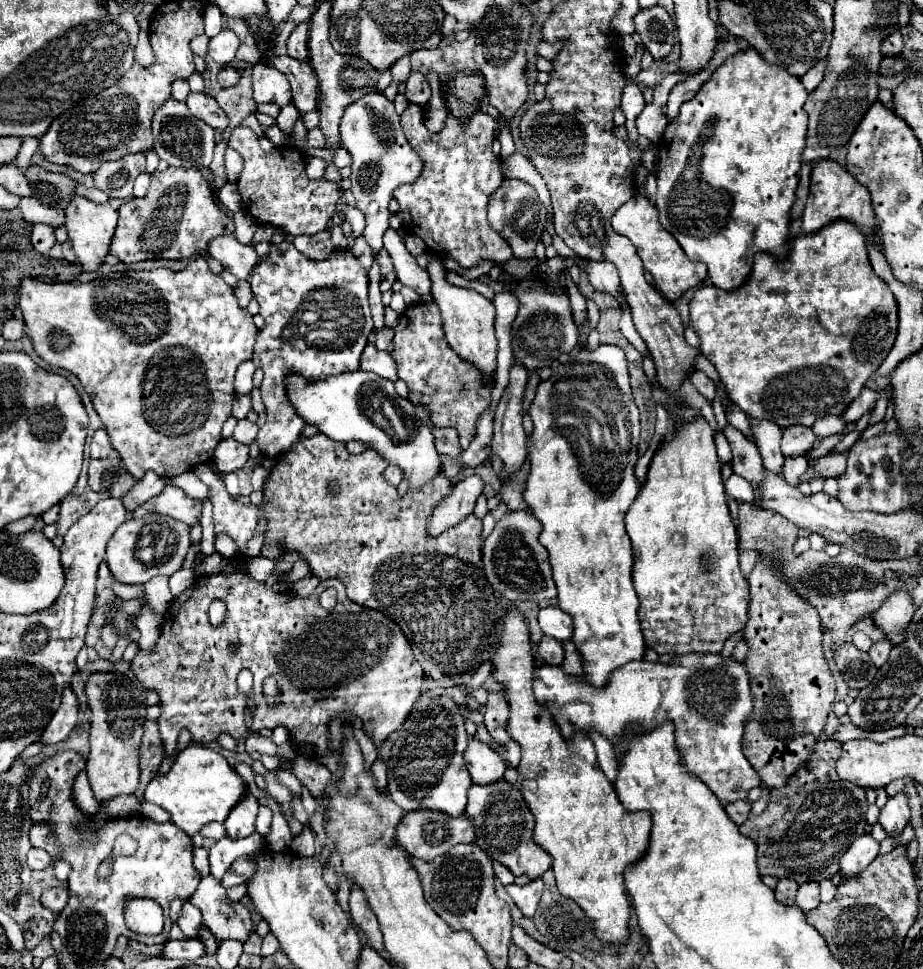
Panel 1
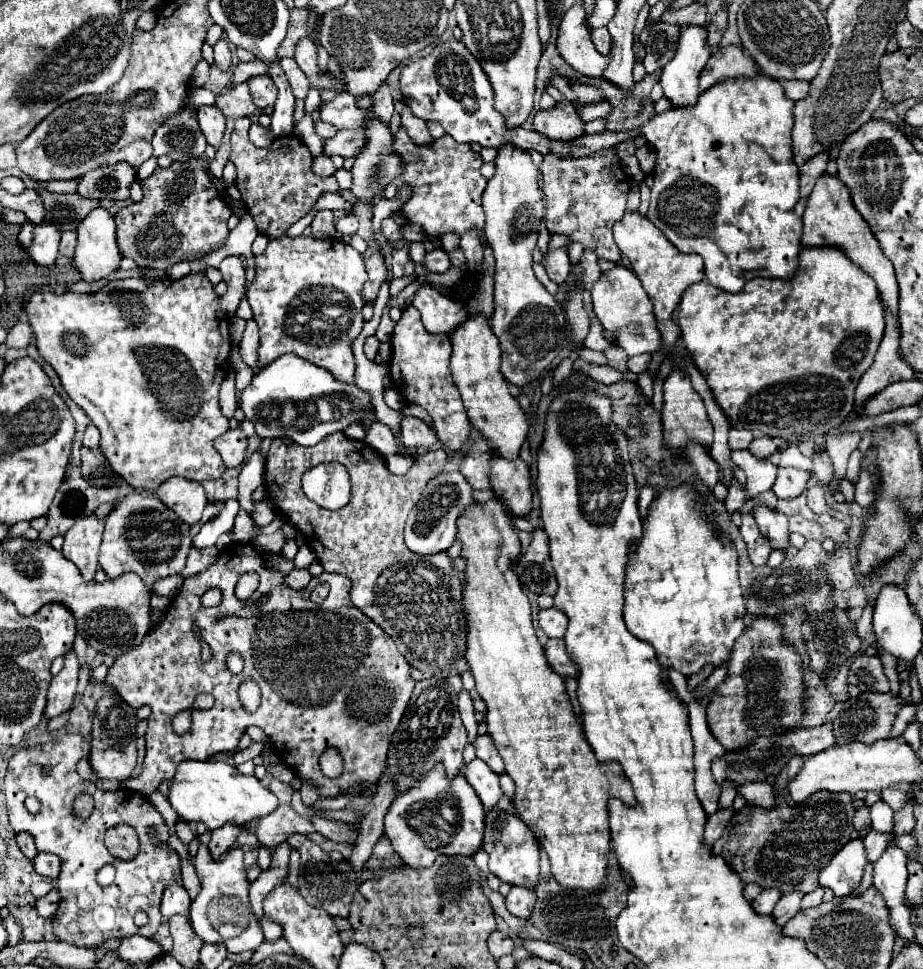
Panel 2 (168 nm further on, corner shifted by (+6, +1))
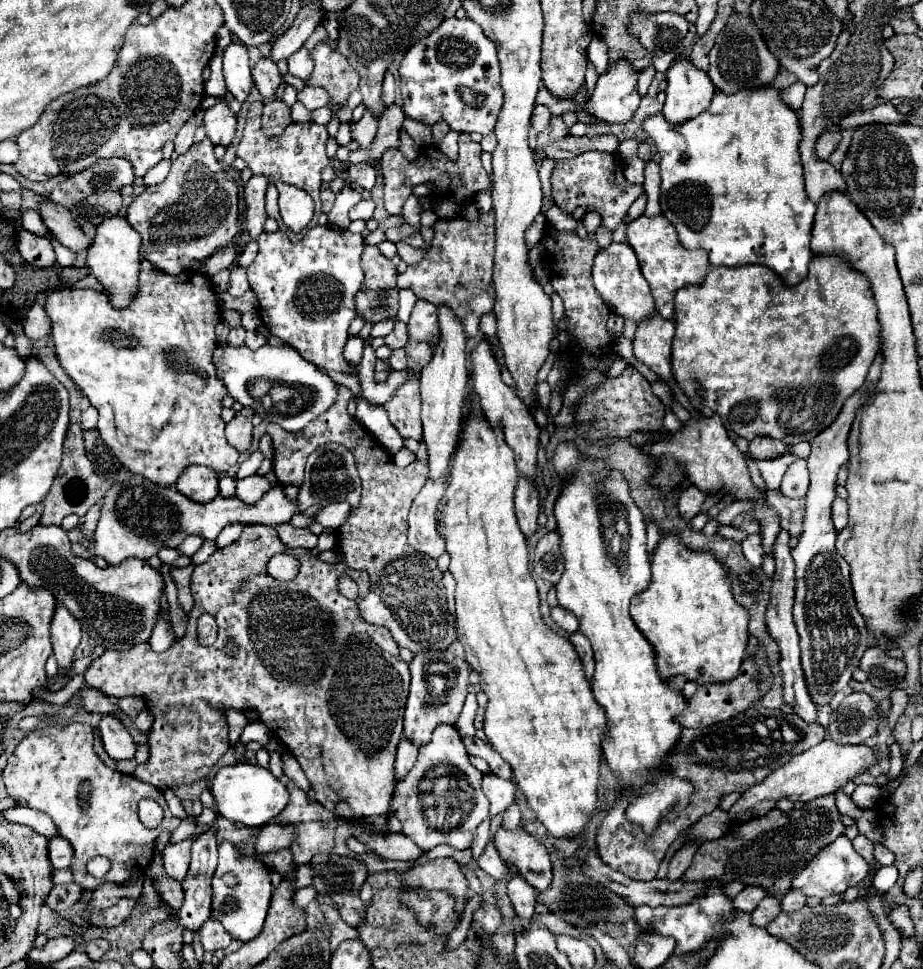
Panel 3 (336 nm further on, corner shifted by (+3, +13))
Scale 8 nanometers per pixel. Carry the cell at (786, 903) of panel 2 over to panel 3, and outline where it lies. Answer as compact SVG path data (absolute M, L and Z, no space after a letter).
M765 896L761 904L753 910L753 924L767 926L781 912L781 900L775 896Z

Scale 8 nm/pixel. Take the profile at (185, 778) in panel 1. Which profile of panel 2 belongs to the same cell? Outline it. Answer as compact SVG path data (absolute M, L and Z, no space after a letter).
M210 760L182 762L176 770L168 800L184 822L204 822L210 830L216 830L228 822L244 826L252 820L268 816L278 808L278 798L268 788L264 788L256 776L244 776L236 770L236 766Z

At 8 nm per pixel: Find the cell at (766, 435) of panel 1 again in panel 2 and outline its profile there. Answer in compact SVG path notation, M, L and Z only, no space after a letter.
M780 468L778 470L778 478L772 486L772 492L780 498L780 500L792 500L798 498L806 488L808 488L808 480L810 480L810 472L808 470L800 470L800 468Z

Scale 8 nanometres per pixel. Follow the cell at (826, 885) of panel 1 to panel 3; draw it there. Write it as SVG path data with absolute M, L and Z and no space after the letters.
M789 890L789 892L783 896L781 906L783 906L785 912L787 912L787 910L791 912L791 910L799 910L799 908L803 908L805 902L807 902L807 896L803 896L801 890Z

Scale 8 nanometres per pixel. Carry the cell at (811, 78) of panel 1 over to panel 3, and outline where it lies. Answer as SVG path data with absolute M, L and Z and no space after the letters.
M795 82L791 86L787 86L783 92L781 92L781 98L783 102L787 102L793 110L797 110L801 106L801 100L803 100L803 94L805 94L805 88L801 82Z

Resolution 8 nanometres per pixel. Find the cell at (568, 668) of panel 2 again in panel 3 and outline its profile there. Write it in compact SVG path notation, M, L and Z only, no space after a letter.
M573 632L573 634L569 636L569 642L575 646L579 658L585 662L585 674L587 674L587 678L591 680L591 678L593 678L593 670L595 670L595 660L593 660L593 650L591 650L589 640L587 640L581 632Z

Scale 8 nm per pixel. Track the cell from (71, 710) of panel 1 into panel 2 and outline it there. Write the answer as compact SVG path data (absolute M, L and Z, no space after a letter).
M70 650L64 656L64 668L60 674L56 674L50 682L48 688L48 704L46 704L46 718L60 716L62 712L68 712L74 704L74 694L76 694L76 684L78 684L78 658L76 652Z

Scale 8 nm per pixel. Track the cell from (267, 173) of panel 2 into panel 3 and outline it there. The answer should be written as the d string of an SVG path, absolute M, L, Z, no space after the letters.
M253 102L249 106L249 112L247 112L247 118L245 118L245 130L243 130L243 138L237 146L237 156L241 156L245 162L247 162L247 168L253 172L253 174L261 174L269 180L269 186L267 186L267 216L275 218L279 222L279 229L285 232L292 242L297 242L305 236L306 232L301 231L298 234L291 232L282 221L279 208L277 208L277 186L275 182L287 182L287 184L293 184L293 186L299 186L303 190L307 190L315 202L315 214L313 214L313 220L309 222L306 230L313 228L317 224L317 218L321 214L321 202L319 202L319 190L321 190L321 170L325 166L333 168L337 174L341 174L347 166L339 166L339 162L331 160L327 154L325 154L325 140L329 138L327 134L327 128L321 126L321 124L315 124L315 122L293 122L285 128L285 132L277 138L267 138L263 132L261 132L261 102Z

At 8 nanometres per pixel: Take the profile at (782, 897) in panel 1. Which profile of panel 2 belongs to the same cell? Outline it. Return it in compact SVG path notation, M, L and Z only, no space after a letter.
M766 888L762 890L754 900L752 900L752 906L754 906L754 912L758 914L770 914L772 908L776 906L776 902L780 900L780 892L776 888Z

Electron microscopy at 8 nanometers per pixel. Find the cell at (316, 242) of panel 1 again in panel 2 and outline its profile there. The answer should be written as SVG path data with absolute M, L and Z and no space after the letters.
M320 210L316 218L312 220L312 236L314 238L334 238L336 228L334 228L334 218L330 210Z

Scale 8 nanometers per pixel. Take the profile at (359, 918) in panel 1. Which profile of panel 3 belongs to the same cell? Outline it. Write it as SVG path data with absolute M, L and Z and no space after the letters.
M401 740L397 746L397 760L395 760L395 782L401 782L407 772L413 768L417 760L417 746L409 744L409 740Z

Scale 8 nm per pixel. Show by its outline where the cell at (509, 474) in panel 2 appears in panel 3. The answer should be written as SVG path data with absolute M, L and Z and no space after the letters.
M519 476L519 484L515 490L515 512L525 536L531 536L537 530L537 514L539 514L539 492L533 482L525 476Z

